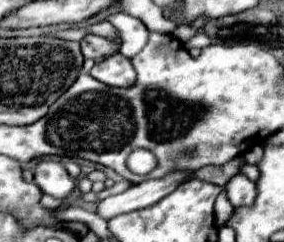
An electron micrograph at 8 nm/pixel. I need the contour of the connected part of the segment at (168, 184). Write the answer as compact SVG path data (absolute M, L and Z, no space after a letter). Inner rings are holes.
M175 170L175 172L167 174L165 178L145 180L141 184L133 184L125 192L101 200L97 214L103 216L105 220L111 220L117 214L125 214L125 212L133 212L133 210L153 206L161 198L171 194L179 184L189 180L191 176L193 176L193 170Z

